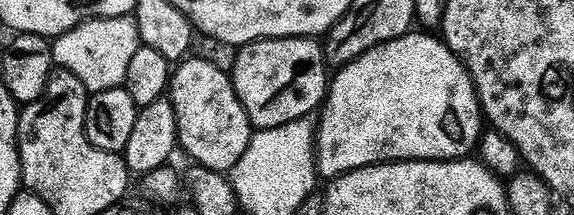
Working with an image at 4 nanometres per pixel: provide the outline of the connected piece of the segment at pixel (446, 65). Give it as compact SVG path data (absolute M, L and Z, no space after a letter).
M412 32L403 38L392 42L381 44L369 52L362 54L355 62L342 67L339 74L334 75L330 83L327 100L322 107L321 115L317 122L317 133L315 135L315 164L320 179L334 180L342 174L348 174L350 170L360 170L366 166L382 166L385 162L453 162L466 159L476 153L477 147L485 133L485 119L483 108L479 105L479 97L475 95L475 86L471 82L471 75L467 73L466 66L460 62L459 57L447 47L446 42L438 37L430 38L430 33Z

